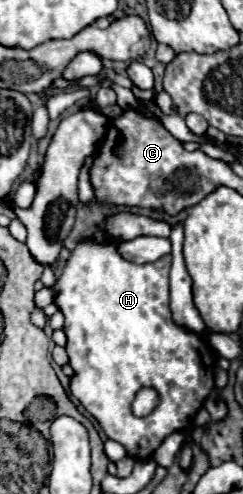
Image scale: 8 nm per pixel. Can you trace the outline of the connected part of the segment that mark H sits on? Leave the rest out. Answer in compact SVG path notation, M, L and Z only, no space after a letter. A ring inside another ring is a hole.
M84 240L82 244L76 246L76 250L72 252L72 256L68 258L66 268L62 270L62 276L58 278L58 284L56 284L56 286L58 286L58 292L60 292L58 298L56 298L56 304L58 304L58 308L62 310L62 314L64 314L64 318L66 318L66 322L64 322L64 332L66 332L66 338L68 338L68 342L66 342L66 352L68 352L68 358L70 358L68 364L74 368L74 376L70 378L70 392L72 392L72 396L86 408L86 412L90 412L90 414L98 420L98 424L100 424L102 428L106 428L106 436L108 436L108 438L114 438L116 442L120 442L120 444L126 448L126 454L128 454L130 458L142 460L142 462L152 458L154 450L162 444L164 436L170 436L172 432L178 432L178 430L188 428L188 426L192 424L192 418L196 416L196 412L204 406L206 398L208 398L210 392L214 390L214 358L212 358L214 352L210 352L208 342L202 342L202 338L198 338L198 336L194 336L194 334L188 334L186 330L182 330L180 326L176 326L174 320L172 320L172 314L170 314L170 308L168 308L168 272L170 272L171 261L171 255L166 255L154 263L134 264L134 262L124 260L124 258L116 252L116 248L114 248L112 244L104 246L104 244L90 244L90 242ZM144 386L152 386L152 388L156 388L156 390L160 392L160 404L156 406L156 410L154 410L150 416L146 416L146 418L136 418L136 416L132 414L132 400L134 400L134 394L136 394L140 388L144 388Z

